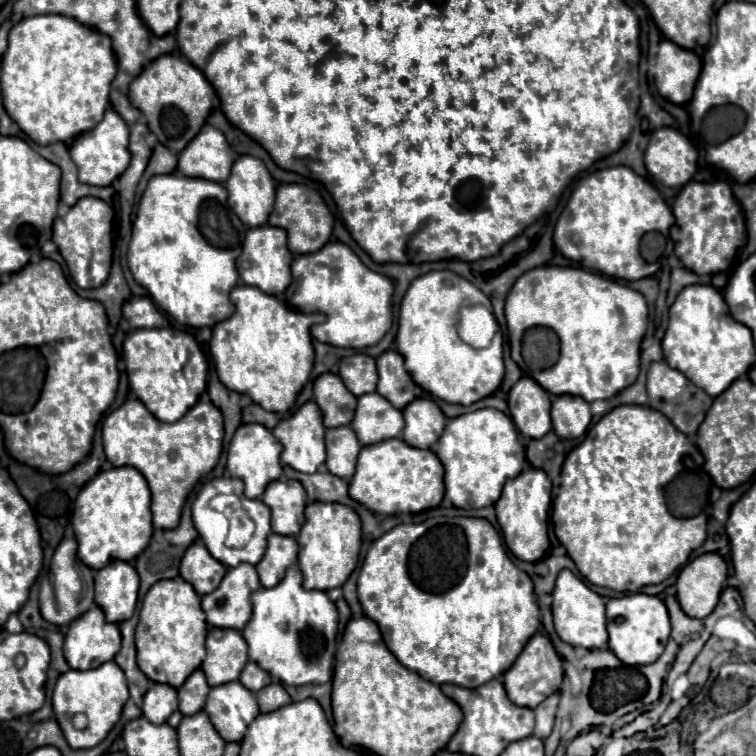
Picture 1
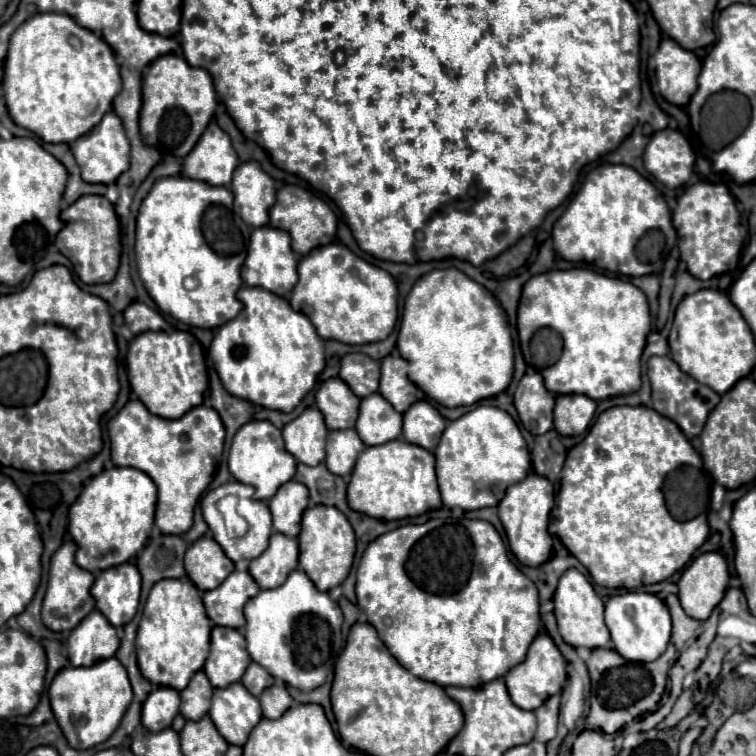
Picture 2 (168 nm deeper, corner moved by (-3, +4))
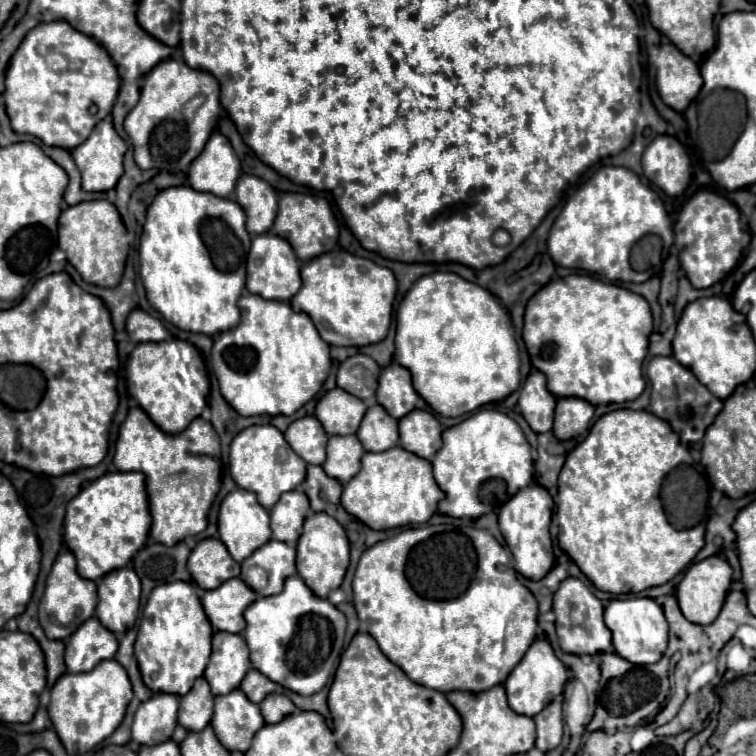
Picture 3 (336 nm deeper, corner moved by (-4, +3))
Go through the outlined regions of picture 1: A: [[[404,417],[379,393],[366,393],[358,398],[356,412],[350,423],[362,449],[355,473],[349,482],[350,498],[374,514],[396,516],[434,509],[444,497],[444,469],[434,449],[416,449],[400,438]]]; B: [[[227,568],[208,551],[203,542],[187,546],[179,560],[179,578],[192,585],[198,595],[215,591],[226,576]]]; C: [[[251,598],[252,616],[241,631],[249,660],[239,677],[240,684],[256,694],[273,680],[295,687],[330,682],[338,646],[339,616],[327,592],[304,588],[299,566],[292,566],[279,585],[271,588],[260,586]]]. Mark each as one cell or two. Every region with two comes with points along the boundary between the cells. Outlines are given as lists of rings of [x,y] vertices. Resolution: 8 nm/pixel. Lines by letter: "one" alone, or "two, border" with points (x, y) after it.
A: two, border (399, 437), (387, 438), (374, 444), (363, 446)
B: one
C: two, border (248, 660), (255, 662), (273, 679)

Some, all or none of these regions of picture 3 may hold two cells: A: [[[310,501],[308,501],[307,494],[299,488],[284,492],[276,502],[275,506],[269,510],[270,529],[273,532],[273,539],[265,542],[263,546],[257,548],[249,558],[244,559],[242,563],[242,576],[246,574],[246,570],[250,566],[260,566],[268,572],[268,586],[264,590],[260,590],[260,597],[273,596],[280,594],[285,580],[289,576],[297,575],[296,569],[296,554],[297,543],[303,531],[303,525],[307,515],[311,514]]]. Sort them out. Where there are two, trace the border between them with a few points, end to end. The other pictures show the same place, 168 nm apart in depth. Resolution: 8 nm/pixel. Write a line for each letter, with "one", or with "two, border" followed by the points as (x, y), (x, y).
A: two, border (273, 539), (285, 541), (296, 547)

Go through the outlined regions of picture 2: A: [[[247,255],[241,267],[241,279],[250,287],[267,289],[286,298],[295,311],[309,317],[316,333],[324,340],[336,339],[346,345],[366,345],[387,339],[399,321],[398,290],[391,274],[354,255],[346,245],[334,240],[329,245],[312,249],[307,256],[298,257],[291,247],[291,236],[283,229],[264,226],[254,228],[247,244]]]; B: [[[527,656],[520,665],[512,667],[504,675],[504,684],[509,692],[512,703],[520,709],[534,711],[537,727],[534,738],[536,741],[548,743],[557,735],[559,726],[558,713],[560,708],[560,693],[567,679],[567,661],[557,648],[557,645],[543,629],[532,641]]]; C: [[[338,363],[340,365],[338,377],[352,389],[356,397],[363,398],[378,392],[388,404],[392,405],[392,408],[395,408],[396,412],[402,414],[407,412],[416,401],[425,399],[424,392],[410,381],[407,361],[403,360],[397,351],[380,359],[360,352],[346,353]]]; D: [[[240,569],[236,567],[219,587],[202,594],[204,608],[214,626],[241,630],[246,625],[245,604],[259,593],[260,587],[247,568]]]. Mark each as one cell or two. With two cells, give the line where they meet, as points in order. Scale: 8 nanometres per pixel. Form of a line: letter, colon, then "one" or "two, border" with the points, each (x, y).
A: two, border (299, 257), (297, 260), (297, 279), (287, 298)
B: two, border (559, 694), (555, 693), (549, 696), (533, 710)
C: two, border (379, 359), (379, 375), (378, 391)
D: one

